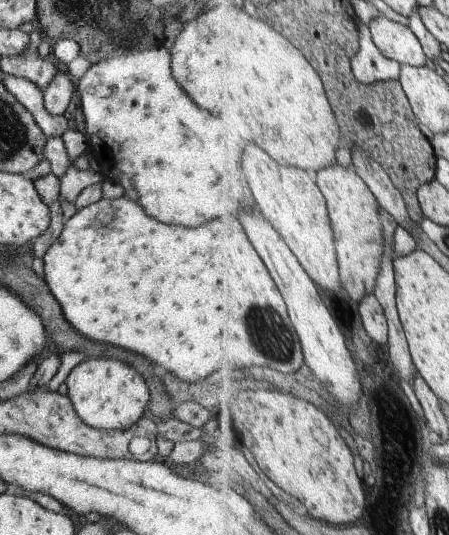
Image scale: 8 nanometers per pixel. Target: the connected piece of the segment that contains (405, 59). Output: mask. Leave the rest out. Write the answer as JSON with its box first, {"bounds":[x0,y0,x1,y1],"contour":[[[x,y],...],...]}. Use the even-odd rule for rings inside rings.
{"bounds":[368,16,431,66],"contour":[[[385,16],[368,24],[374,44],[387,58],[411,66],[431,65],[420,40],[409,26],[389,20]]]}

